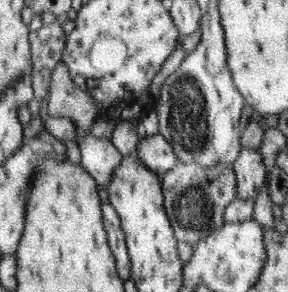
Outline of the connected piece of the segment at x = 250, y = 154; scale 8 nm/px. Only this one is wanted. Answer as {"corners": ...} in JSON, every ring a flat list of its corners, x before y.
{"corners":[[240,148,237,159,232,163,233,174,237,180,237,198,248,200,257,197,261,188,265,186,269,164,263,159,259,149]]}

